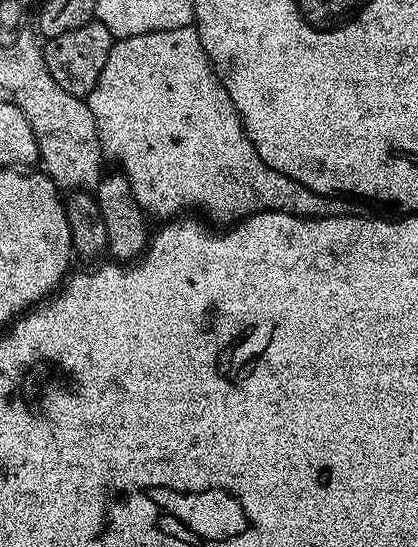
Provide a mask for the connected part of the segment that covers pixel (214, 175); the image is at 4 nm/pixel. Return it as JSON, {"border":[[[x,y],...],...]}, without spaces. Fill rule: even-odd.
{"border":[[[179,27],[114,40],[111,55],[107,55],[107,63],[87,100],[91,115],[95,115],[102,154],[122,165],[118,166],[131,183],[142,213],[150,218],[173,219],[188,214],[188,209],[202,209],[210,222],[228,227],[266,209],[296,217],[335,217],[342,212],[337,197],[323,197],[259,159],[241,125],[241,116],[221,86],[207,51],[203,51],[196,28]]]}

